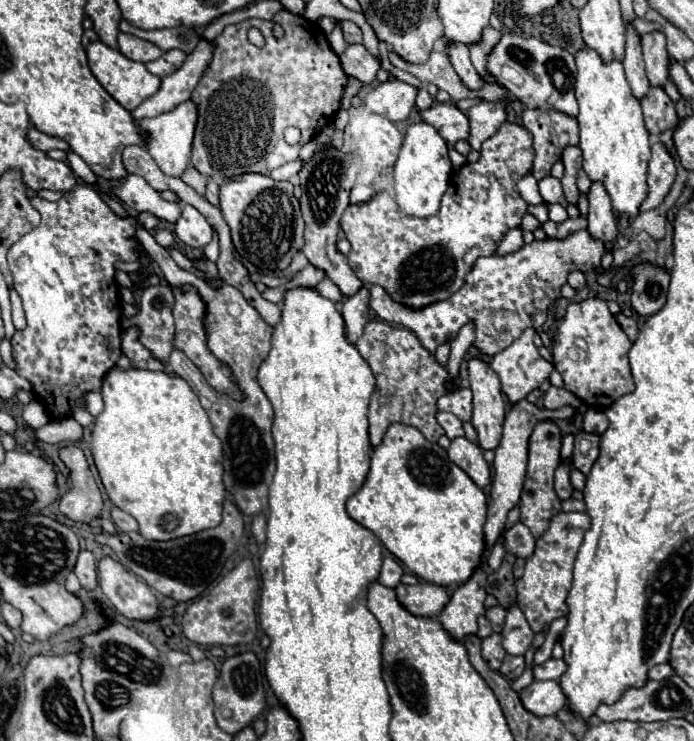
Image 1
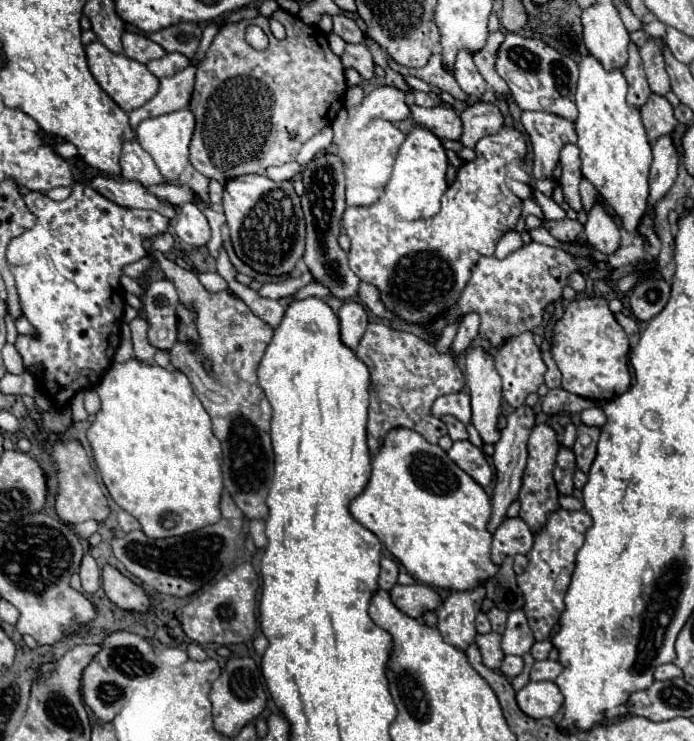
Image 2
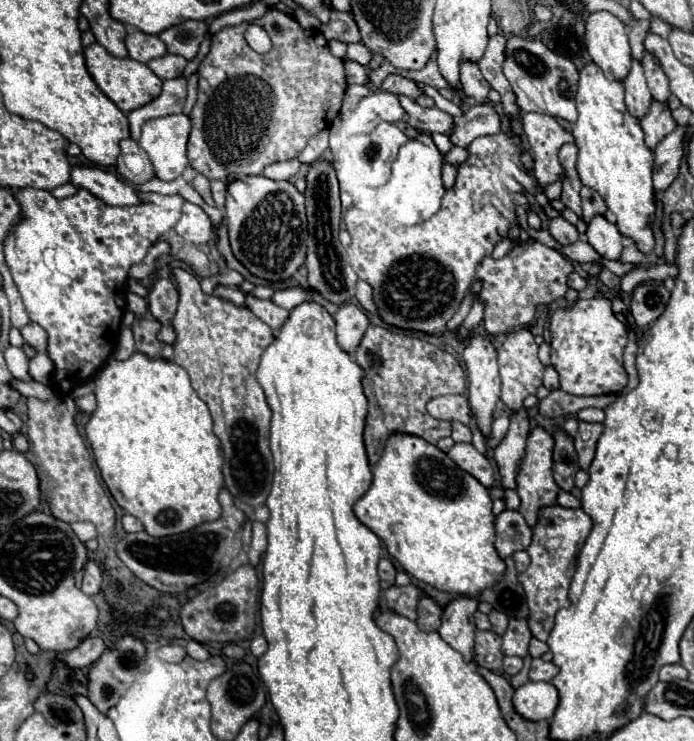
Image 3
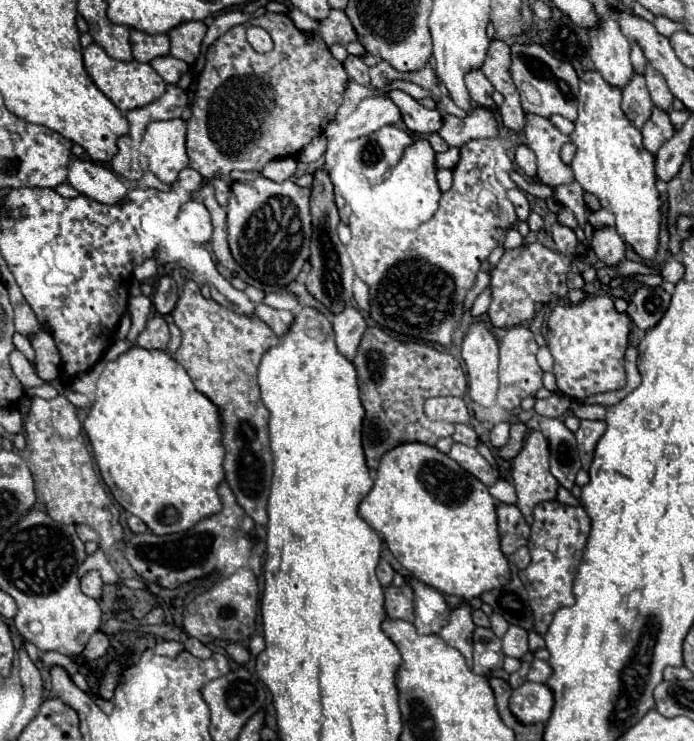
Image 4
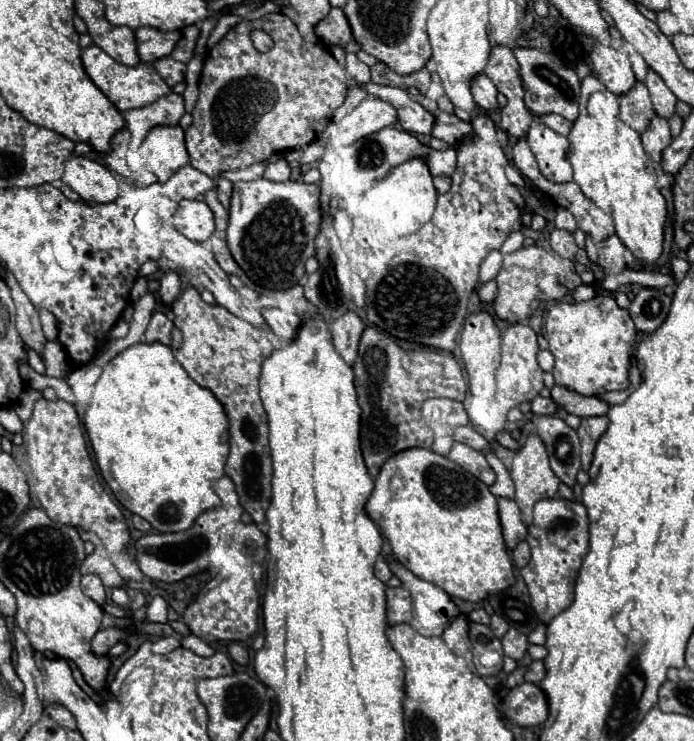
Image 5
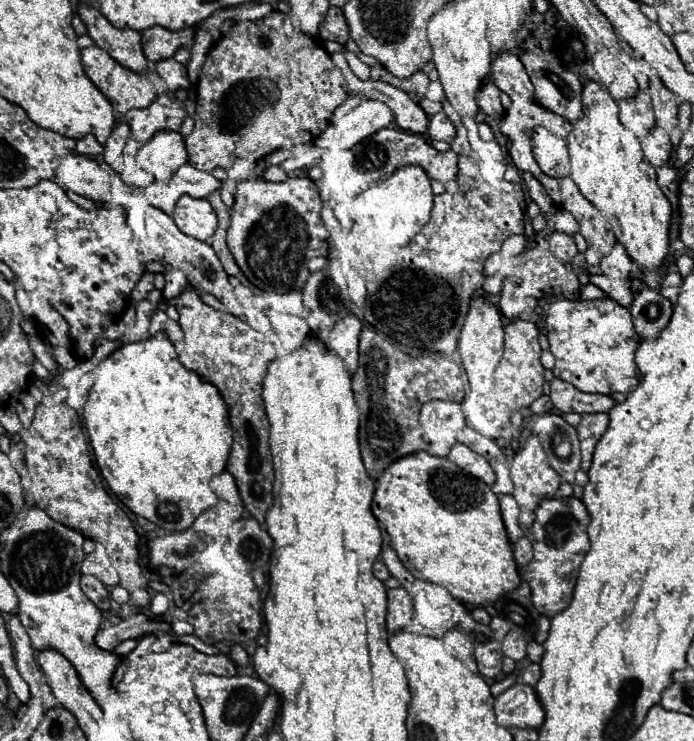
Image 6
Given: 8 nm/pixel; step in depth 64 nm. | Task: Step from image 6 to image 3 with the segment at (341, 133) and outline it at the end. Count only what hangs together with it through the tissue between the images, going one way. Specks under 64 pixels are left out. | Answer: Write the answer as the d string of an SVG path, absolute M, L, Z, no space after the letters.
M376 90L360 100L360 104L352 112L348 124L354 128L354 132L370 132L382 120L398 122L404 116L406 116L406 112L400 106L400 100L396 94Z

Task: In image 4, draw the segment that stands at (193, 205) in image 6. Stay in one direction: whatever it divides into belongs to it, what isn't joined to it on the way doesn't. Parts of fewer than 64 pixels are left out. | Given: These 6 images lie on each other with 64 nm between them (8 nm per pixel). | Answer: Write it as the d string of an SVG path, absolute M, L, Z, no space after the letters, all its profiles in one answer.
M186 202L180 208L178 220L176 220L176 230L182 238L196 242L196 244L206 244L212 238L212 222L210 222L210 212L202 202Z

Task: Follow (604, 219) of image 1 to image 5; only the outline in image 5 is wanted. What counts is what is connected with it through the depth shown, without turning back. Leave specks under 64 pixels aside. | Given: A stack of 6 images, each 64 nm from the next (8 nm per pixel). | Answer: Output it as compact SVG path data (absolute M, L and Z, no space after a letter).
M612 234L608 236L608 240L604 240L604 244L598 250L598 264L606 272L622 272L626 268L624 252L626 252L626 246L616 234Z

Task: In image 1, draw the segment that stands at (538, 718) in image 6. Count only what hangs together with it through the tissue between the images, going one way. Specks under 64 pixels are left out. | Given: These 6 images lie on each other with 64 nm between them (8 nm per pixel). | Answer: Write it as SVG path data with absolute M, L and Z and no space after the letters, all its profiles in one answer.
M534 680L520 692L520 698L524 708L536 716L550 716L566 706L566 696L556 680Z

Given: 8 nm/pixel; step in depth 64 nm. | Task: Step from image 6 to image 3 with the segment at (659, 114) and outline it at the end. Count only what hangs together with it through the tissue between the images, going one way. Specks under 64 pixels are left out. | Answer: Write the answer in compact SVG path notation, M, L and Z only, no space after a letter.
M648 50L642 54L642 68L644 68L644 74L646 74L648 88L650 88L652 96L660 102L666 102L666 98L670 96L668 76L660 68L660 62L656 60L656 56L652 56L652 52L648 52Z

